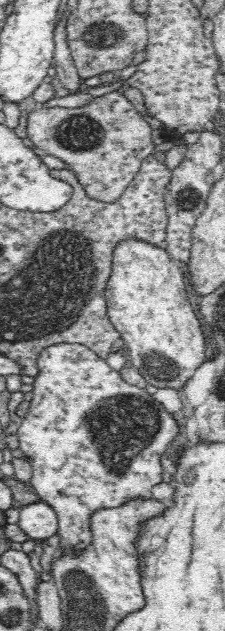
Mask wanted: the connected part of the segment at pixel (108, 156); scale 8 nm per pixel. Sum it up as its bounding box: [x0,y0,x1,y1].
[27,91,158,203]

